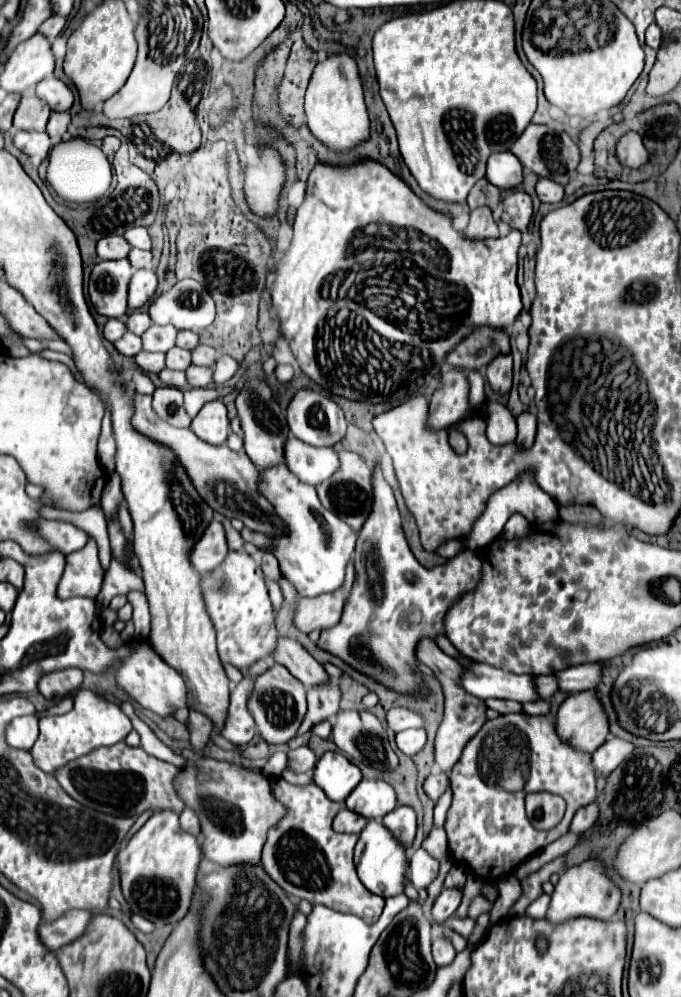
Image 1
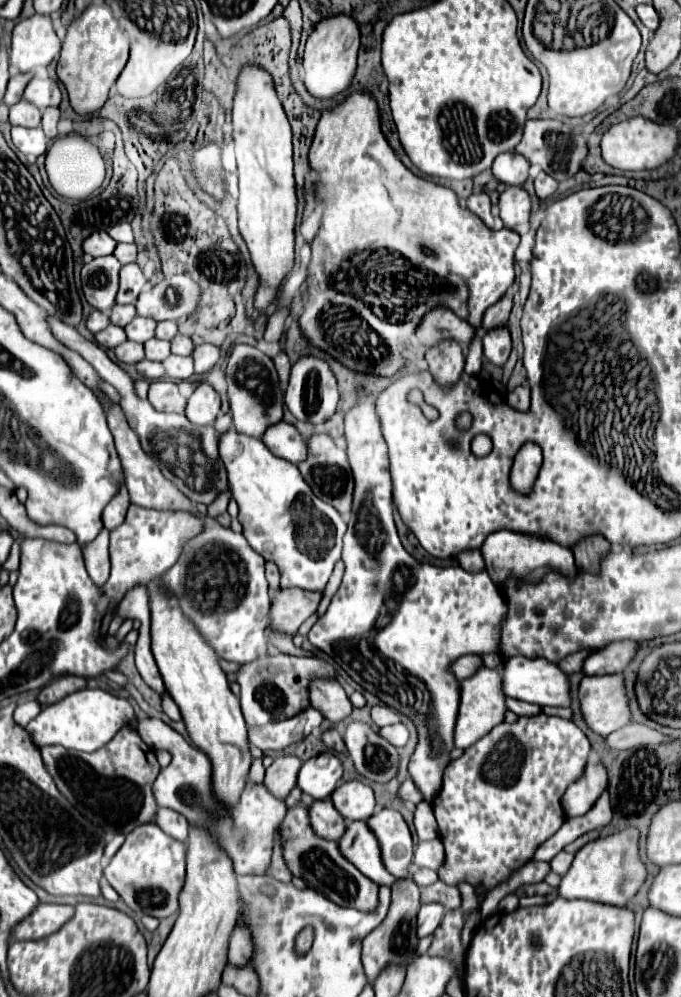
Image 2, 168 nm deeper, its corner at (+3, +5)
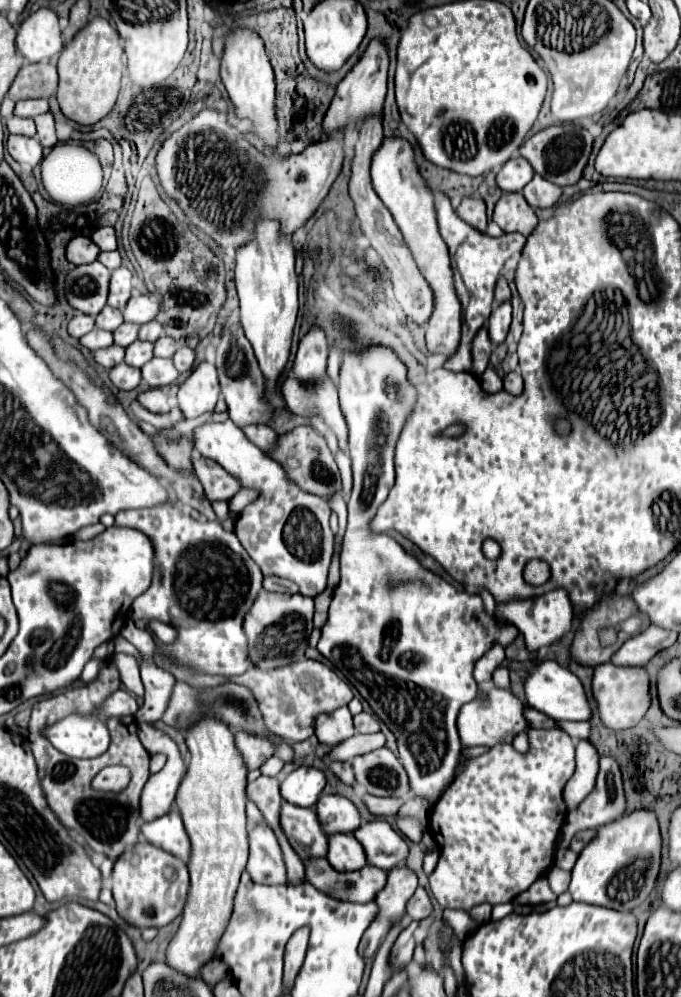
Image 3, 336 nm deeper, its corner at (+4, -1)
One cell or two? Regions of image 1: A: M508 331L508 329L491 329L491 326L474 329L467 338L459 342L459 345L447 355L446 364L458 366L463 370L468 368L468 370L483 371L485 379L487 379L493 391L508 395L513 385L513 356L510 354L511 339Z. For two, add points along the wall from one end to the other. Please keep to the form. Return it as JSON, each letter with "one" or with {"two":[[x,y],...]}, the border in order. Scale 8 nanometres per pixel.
{"A":{"two":[[509,353],[498,353],[485,366],[483,371]]}}

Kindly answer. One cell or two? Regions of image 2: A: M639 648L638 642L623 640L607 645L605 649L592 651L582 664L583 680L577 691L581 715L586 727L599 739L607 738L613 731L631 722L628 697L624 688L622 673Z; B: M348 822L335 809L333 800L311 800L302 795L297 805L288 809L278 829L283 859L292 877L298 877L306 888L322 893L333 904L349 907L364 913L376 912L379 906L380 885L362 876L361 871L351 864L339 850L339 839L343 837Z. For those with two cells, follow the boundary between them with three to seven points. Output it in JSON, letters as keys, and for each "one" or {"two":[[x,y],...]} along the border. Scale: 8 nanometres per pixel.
{"A":{"two":[[621,674],[602,675],[583,676]]},"B":{"two":[[311,800],[308,812],[312,828],[322,837],[337,842]]}}

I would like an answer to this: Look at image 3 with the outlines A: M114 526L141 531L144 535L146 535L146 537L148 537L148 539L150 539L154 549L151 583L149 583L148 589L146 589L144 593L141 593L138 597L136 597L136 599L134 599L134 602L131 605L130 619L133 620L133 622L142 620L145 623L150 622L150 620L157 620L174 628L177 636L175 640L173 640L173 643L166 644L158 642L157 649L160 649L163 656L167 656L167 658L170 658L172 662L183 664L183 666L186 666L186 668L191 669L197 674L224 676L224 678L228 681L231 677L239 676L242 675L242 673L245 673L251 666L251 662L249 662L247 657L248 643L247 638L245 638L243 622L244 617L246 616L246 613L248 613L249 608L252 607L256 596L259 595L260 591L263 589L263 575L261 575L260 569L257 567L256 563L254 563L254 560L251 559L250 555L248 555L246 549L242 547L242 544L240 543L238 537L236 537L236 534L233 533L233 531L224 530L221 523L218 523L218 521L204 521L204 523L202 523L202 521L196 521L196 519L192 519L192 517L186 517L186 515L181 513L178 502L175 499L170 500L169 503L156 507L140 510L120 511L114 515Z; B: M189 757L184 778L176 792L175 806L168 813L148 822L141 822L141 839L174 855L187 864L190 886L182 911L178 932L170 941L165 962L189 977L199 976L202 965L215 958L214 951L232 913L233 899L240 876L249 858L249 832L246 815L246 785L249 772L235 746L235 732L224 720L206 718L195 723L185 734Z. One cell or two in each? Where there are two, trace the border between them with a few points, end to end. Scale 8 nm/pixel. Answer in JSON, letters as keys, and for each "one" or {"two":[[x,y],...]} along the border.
{"A":"one","B":{"two":[[174,806],[179,811],[189,838],[190,855],[188,863]]}}

